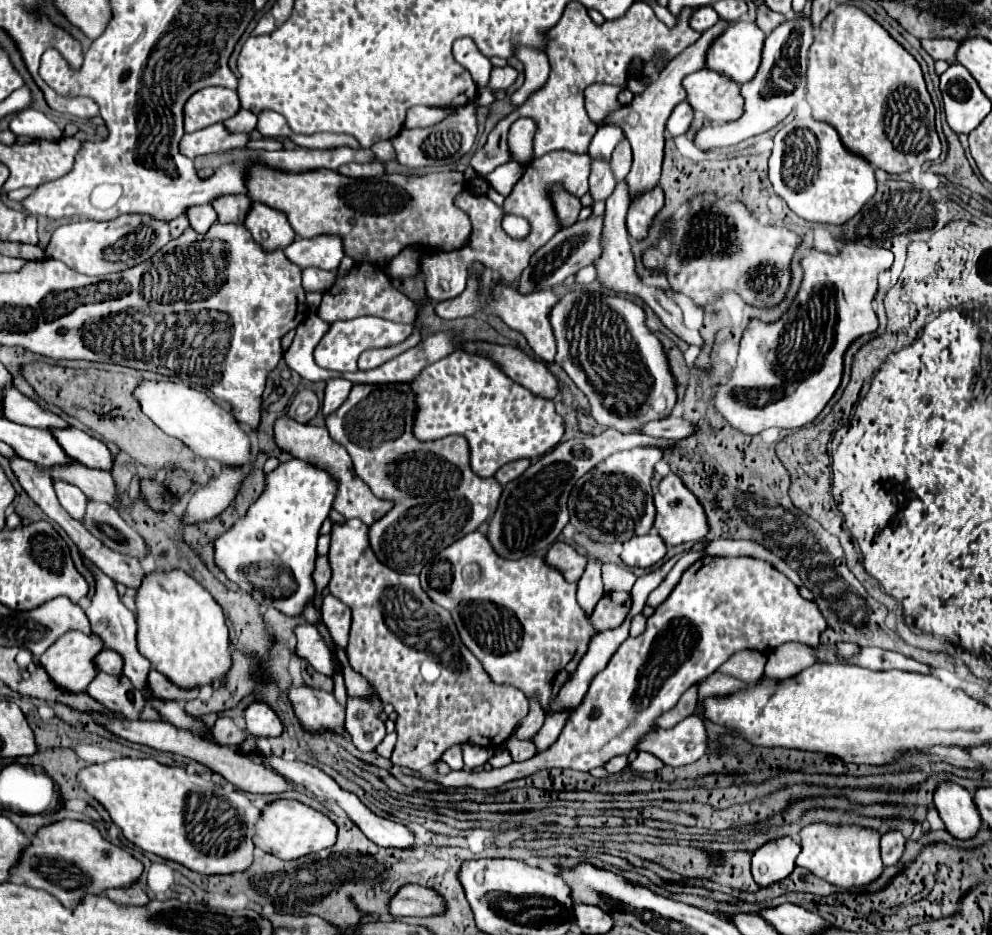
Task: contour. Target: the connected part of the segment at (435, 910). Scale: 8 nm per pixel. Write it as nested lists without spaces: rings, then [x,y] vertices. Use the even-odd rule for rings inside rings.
[[[404,885],[390,901],[390,913],[400,917],[432,917],[446,911],[446,901],[442,895],[422,885]]]

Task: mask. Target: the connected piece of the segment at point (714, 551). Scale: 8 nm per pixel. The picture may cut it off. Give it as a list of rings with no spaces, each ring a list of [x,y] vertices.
[[[718,539],[718,541],[710,541],[710,545],[704,549],[706,555],[720,555],[720,557],[740,557],[740,555],[748,555],[748,557],[758,557],[764,559],[768,563],[772,563],[778,571],[782,571],[786,577],[794,579],[797,587],[804,586],[803,581],[796,571],[782,559],[778,559],[770,549],[762,547],[760,543],[754,541],[746,541],[746,539]]]

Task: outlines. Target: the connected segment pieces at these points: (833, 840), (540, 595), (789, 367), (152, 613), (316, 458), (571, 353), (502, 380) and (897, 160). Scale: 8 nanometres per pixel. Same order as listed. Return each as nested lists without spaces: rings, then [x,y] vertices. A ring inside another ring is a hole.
[[[824,823],[808,825],[800,831],[800,845],[802,845],[802,853],[798,855],[796,865],[808,869],[816,877],[828,881],[830,885],[836,885],[842,891],[870,885],[884,871],[880,859],[880,835],[872,829],[830,827]]]
[[[480,531],[438,553],[422,569],[420,581],[428,597],[452,613],[462,641],[478,657],[492,681],[512,685],[526,697],[538,699],[548,715],[548,723],[534,737],[538,751],[548,749],[558,739],[570,717],[572,709],[552,713],[550,703],[570,681],[582,655],[588,651],[590,639],[594,633],[618,627],[630,611],[628,593],[606,593],[592,617],[586,615],[576,601],[576,585],[566,583],[542,557],[502,559]]]
[[[846,243],[838,255],[828,255],[812,249],[804,259],[804,283],[796,297],[796,305],[776,323],[752,321],[740,341],[740,355],[730,381],[718,387],[716,409],[736,429],[748,435],[762,433],[764,429],[796,429],[812,423],[826,403],[836,393],[842,381],[844,353],[862,335],[878,329],[878,317],[872,309],[874,295],[878,291],[878,275],[888,271],[894,263],[894,255],[882,247],[866,247],[860,243]]]
[[[184,571],[150,573],[142,581],[136,595],[138,619],[138,651],[164,673],[176,687],[194,689],[214,683],[226,683],[232,667],[228,627],[222,607],[212,595]]]
[[[282,415],[276,419],[274,423],[274,441],[278,445],[280,451],[286,451],[290,453],[294,459],[302,459],[310,465],[316,465],[324,471],[330,473],[332,479],[336,479],[338,483],[338,495],[332,503],[332,507],[342,513],[346,519],[352,519],[352,517],[358,517],[362,519],[366,525],[372,525],[374,521],[378,521],[382,515],[386,515],[386,511],[390,511],[392,503],[390,501],[384,501],[384,499],[378,499],[374,497],[374,493],[370,491],[370,487],[366,483],[360,481],[360,477],[354,473],[352,469],[352,459],[348,455],[348,451],[332,441],[332,437],[328,435],[326,427],[314,427],[314,425],[302,425],[302,423],[296,423],[292,417],[288,415]]]
[[[568,291],[550,309],[556,337],[556,363],[588,397],[598,425],[638,433],[644,423],[670,415],[678,393],[662,343],[646,325],[646,313],[626,297],[598,291]]]
[[[454,351],[422,369],[410,387],[418,407],[412,427],[416,439],[436,441],[456,433],[466,437],[472,453],[470,465],[478,477],[494,477],[506,463],[540,457],[554,449],[564,435],[564,423],[554,411],[554,401],[536,397],[514,383],[492,359],[476,353]]]
[[[836,5],[830,11],[830,15],[822,21],[820,31],[814,35],[806,79],[806,101],[812,107],[812,117],[832,125],[844,147],[866,159],[872,167],[884,169],[886,173],[906,173],[918,163],[936,161],[940,157],[942,143],[934,127],[934,105],[926,91],[920,65],[862,9]]]

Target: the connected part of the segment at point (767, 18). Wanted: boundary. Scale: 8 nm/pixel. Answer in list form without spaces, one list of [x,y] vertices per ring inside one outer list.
[[[760,5],[760,7],[758,7],[758,19],[756,19],[756,23],[758,23],[758,27],[760,27],[766,35],[770,33],[770,29],[778,27],[778,23],[784,23],[786,19],[788,19],[788,17],[770,11],[766,5]]]

